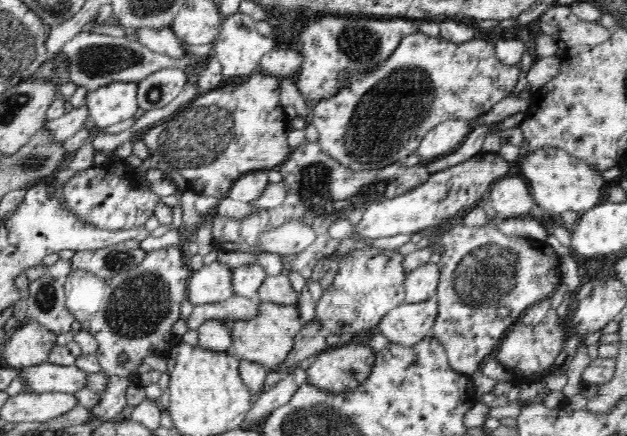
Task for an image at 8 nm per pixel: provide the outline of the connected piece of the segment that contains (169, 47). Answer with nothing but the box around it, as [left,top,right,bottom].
[137,27,185,58]

